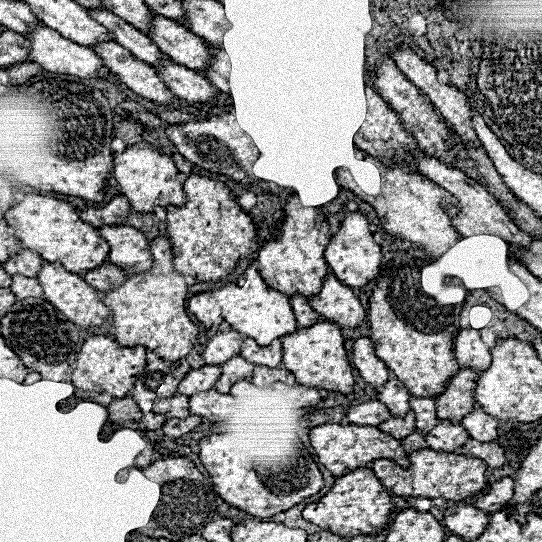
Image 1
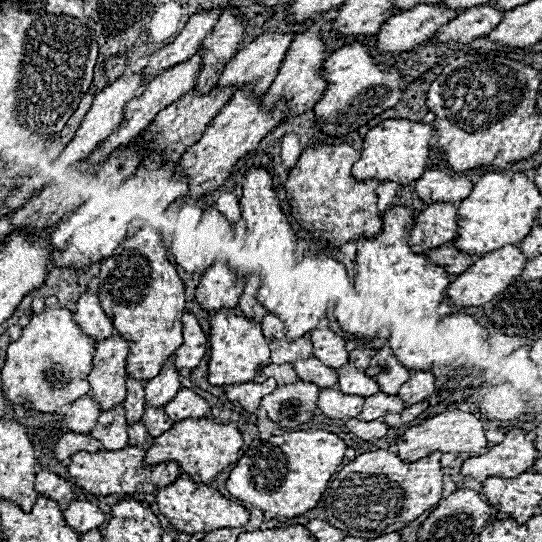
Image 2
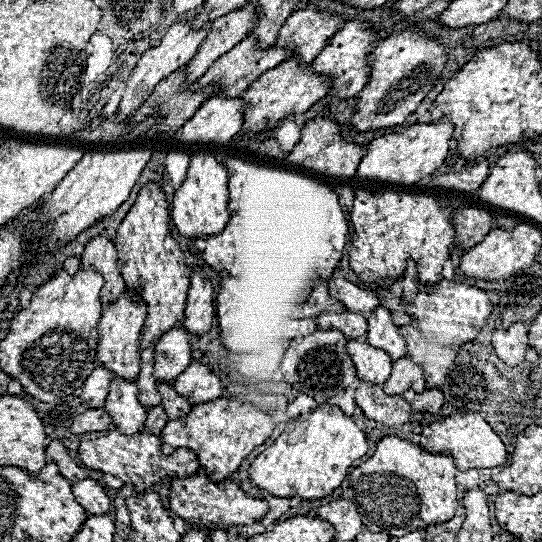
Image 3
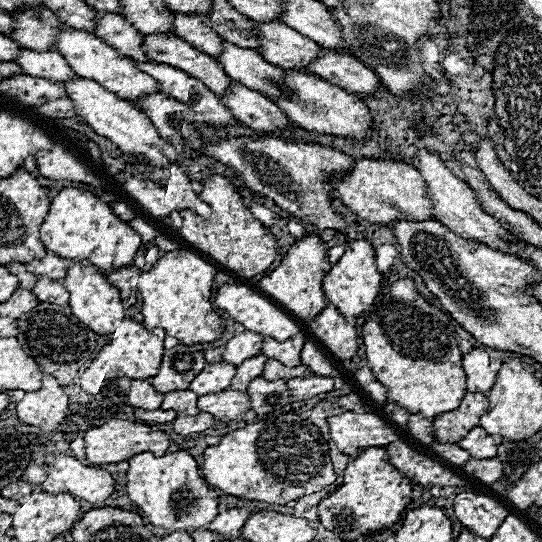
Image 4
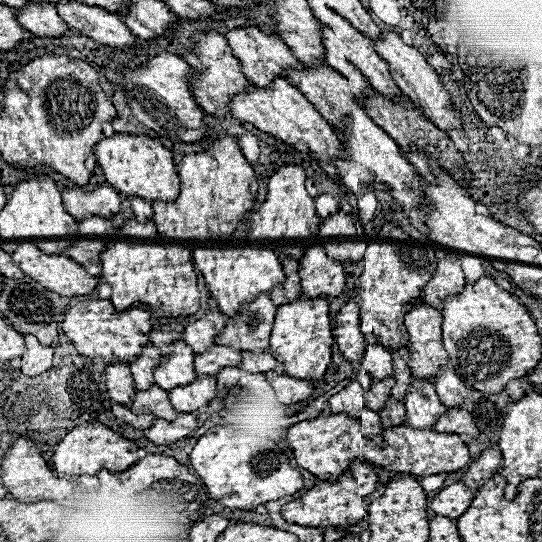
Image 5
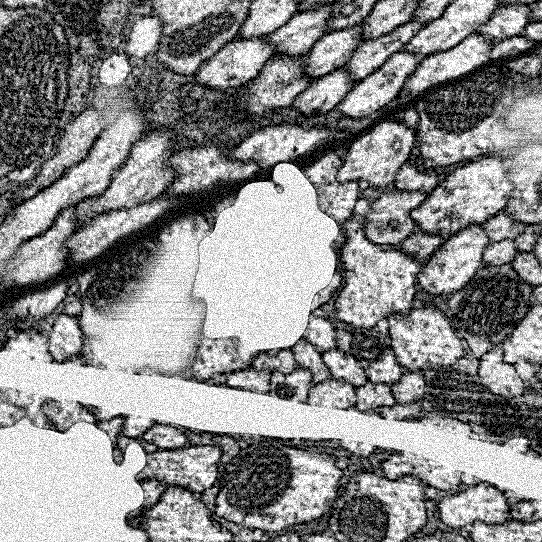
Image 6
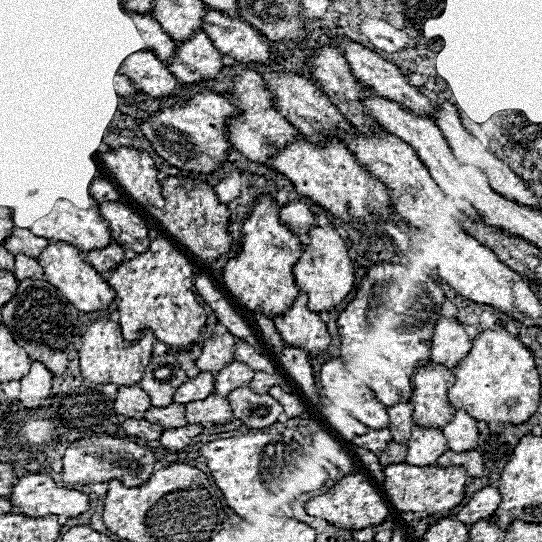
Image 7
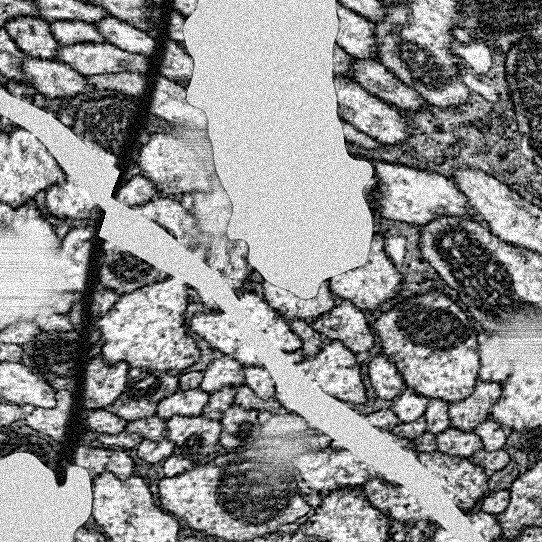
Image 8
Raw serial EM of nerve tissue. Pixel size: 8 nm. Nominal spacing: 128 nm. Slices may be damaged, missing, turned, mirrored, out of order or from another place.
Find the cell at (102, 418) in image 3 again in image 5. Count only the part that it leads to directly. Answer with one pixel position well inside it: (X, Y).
(454, 421)

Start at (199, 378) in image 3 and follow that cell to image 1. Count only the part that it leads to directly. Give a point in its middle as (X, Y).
(374, 413)

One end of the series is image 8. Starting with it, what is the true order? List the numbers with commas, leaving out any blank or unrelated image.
8, 4, 6, 1, 7, 2, 5, 3

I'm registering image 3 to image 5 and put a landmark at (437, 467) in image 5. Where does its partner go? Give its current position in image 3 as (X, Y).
(103, 473)

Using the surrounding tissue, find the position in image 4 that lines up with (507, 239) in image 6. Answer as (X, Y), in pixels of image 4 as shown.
(36, 276)

